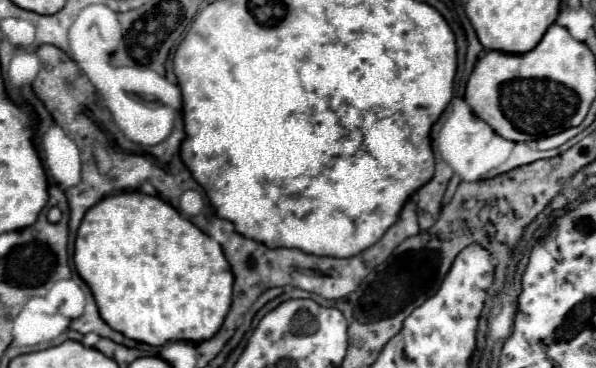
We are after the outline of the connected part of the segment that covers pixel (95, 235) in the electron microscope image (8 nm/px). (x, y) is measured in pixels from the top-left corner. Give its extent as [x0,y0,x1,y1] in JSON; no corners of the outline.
[73,190,233,346]

